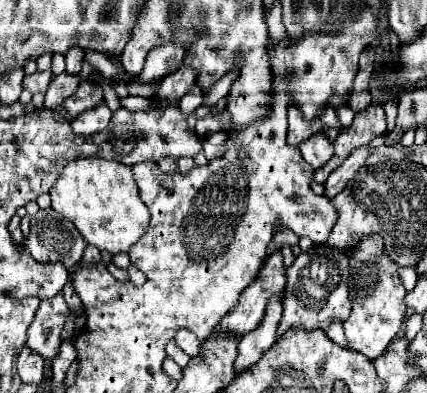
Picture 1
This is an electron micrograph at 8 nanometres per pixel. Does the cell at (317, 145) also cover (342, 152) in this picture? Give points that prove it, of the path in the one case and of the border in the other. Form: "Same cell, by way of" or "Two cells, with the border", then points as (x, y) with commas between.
Two cells, with the border (314, 170), (323, 167), (333, 156), (334, 145), (332, 142)

